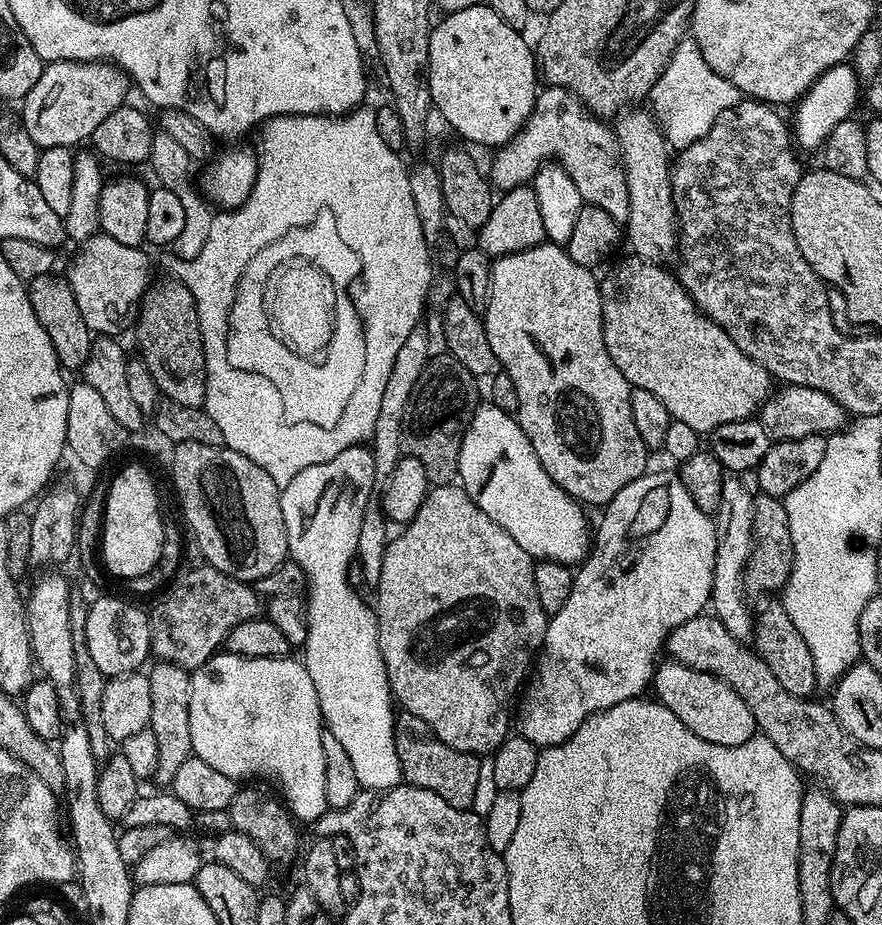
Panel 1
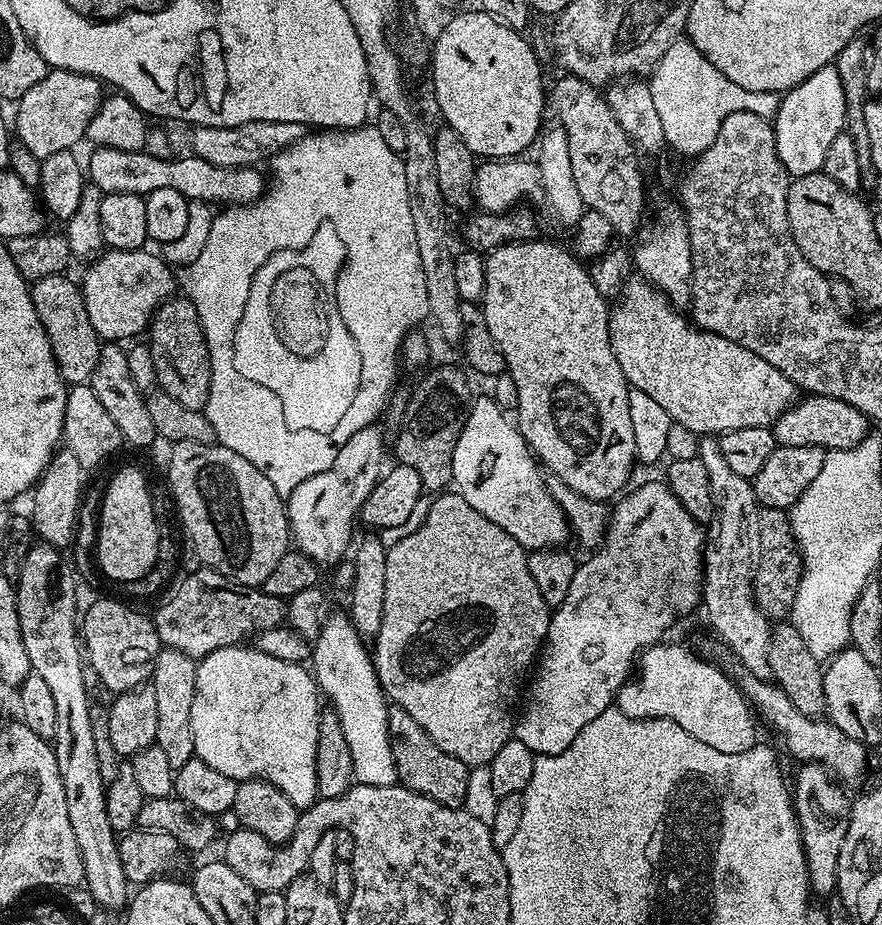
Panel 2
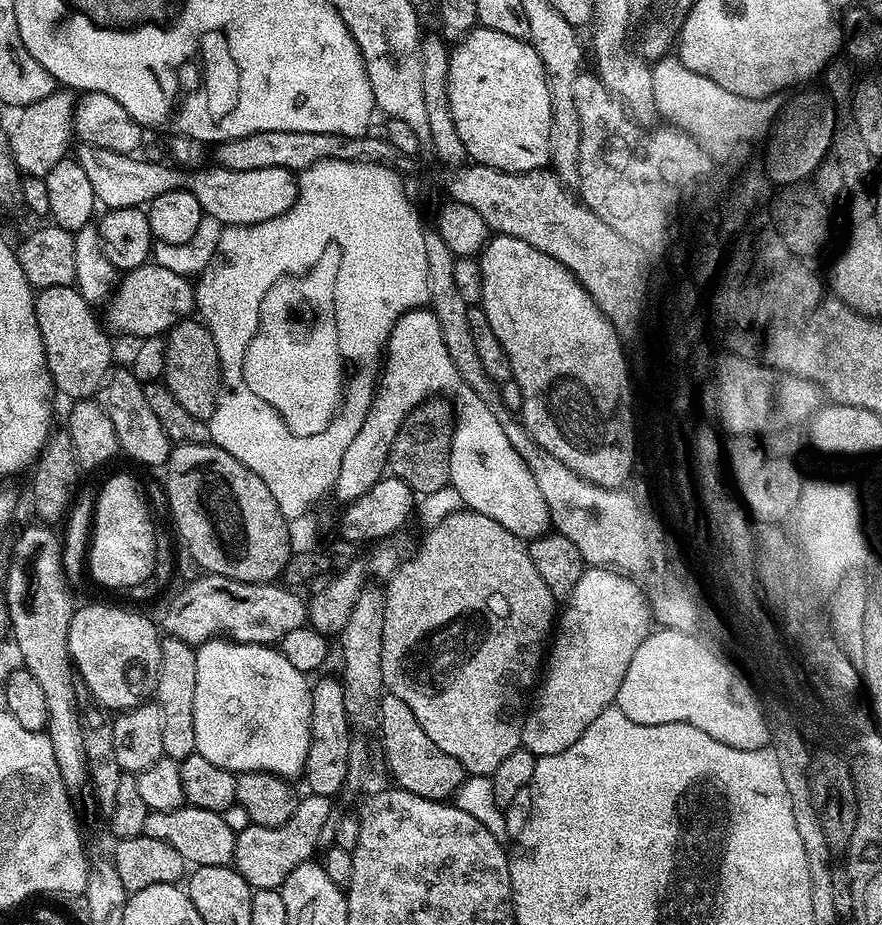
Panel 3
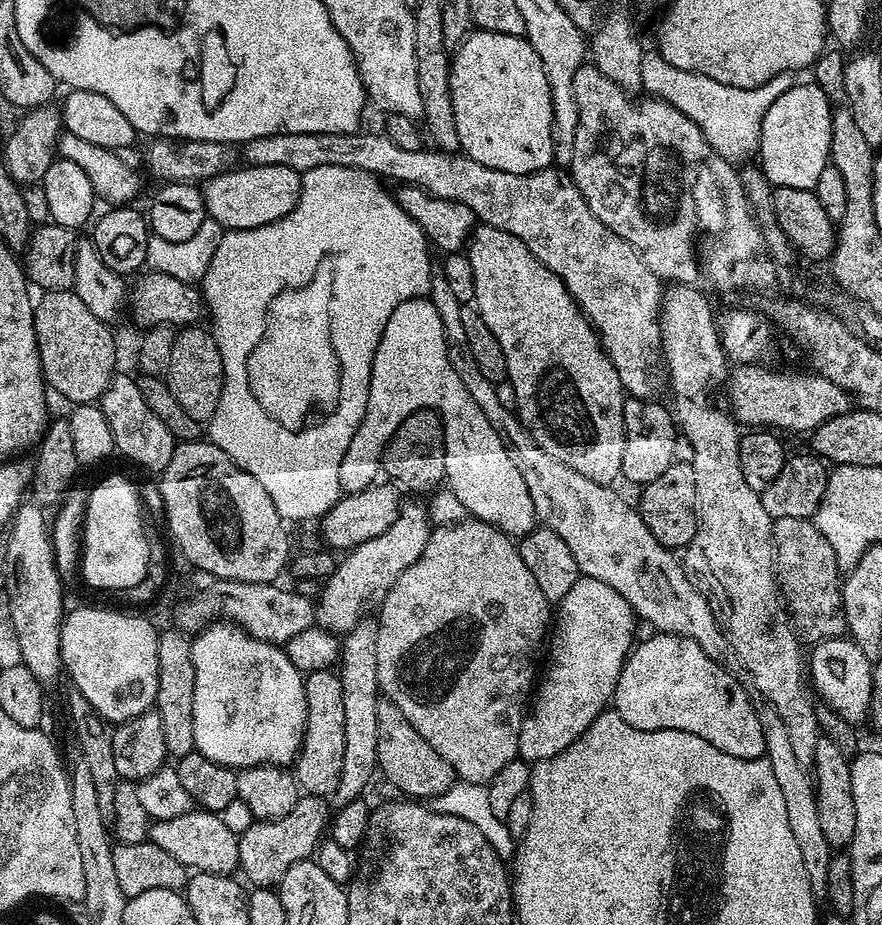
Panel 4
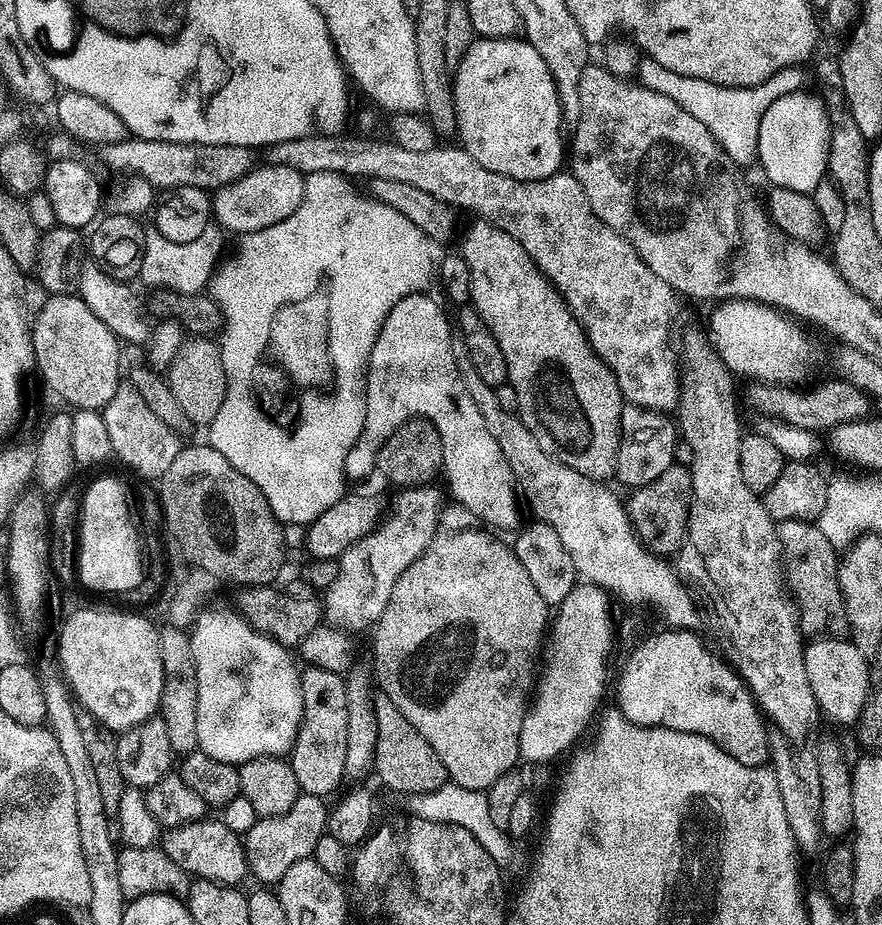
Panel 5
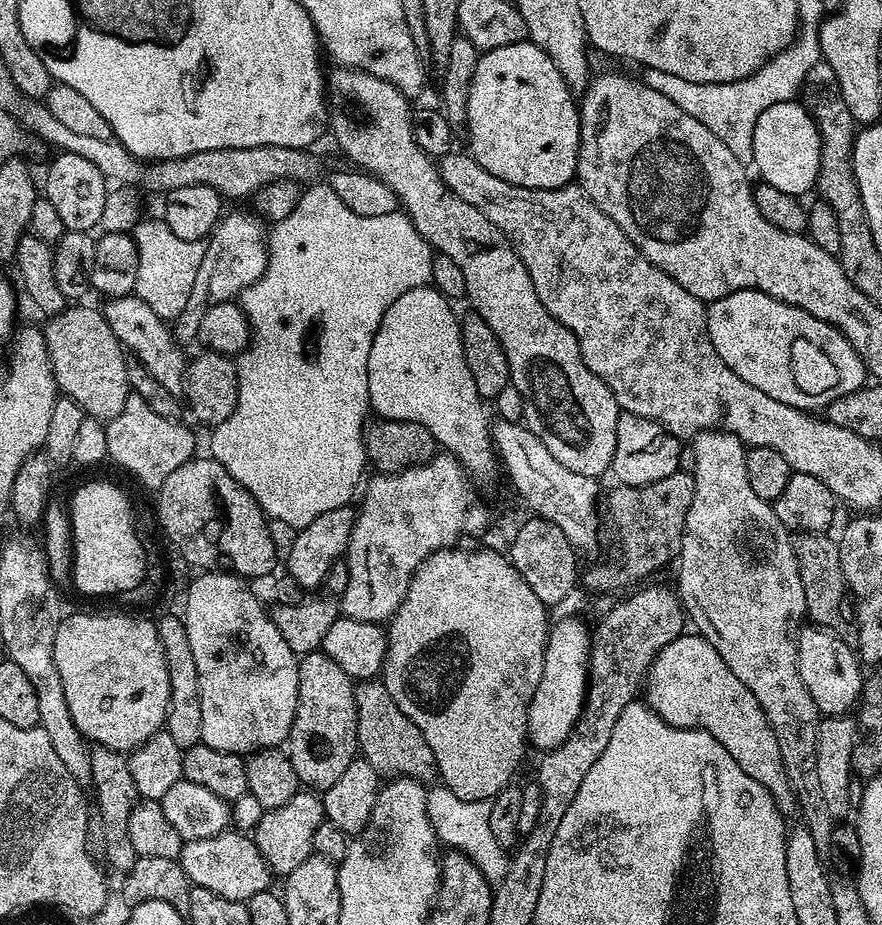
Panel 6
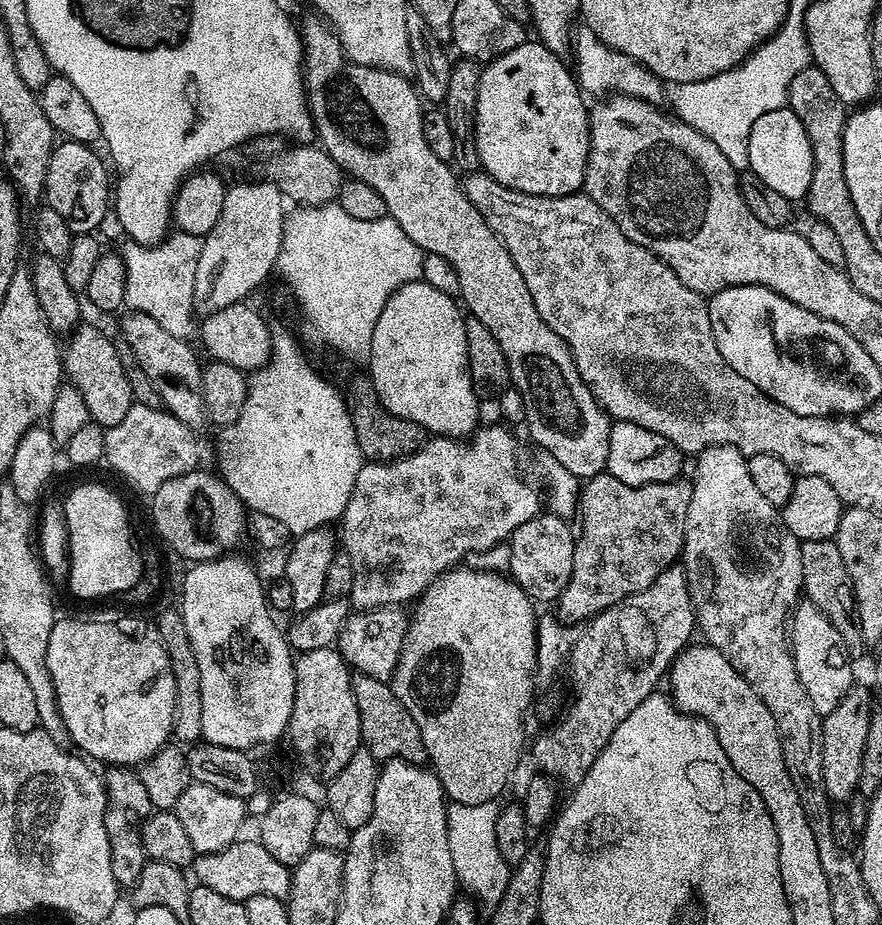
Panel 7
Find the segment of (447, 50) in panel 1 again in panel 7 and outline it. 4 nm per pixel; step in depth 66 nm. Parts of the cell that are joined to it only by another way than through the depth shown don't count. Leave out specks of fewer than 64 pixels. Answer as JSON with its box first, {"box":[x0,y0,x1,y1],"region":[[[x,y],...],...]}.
{"box":[476,42,590,196],"region":[[[525,42],[519,44],[514,50],[502,54],[498,58],[487,61],[483,65],[480,73],[480,81],[477,86],[477,106],[476,106],[476,142],[477,150],[480,155],[480,168],[494,177],[502,186],[510,186],[510,190],[518,190],[526,194],[535,196],[570,196],[579,193],[584,186],[584,171],[588,161],[588,150],[590,148],[590,134],[588,133],[588,114],[589,105],[584,105],[586,101],[585,93],[579,84],[571,67],[564,65],[565,61],[539,42]]]}

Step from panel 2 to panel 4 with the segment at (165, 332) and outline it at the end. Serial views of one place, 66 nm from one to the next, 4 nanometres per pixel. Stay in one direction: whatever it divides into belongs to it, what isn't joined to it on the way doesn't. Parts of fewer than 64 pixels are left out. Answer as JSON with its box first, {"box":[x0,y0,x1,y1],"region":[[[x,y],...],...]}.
{"box":[166,326,224,422],"region":[[[184,326],[179,329],[174,351],[170,354],[170,366],[166,379],[170,386],[170,394],[178,398],[182,410],[190,414],[190,418],[207,422],[212,419],[218,406],[218,398],[224,385],[224,367],[222,354],[216,345],[215,335],[211,331],[203,332],[200,326]]]}

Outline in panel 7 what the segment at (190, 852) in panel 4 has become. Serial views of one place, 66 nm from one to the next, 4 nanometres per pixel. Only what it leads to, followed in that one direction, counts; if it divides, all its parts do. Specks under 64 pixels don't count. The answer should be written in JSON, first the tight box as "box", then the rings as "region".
{"box":[194,838,292,902],"region":[[[237,838],[221,852],[205,852],[197,855],[194,861],[199,887],[209,888],[225,898],[241,902],[254,898],[254,894],[270,894],[270,898],[287,901],[288,891],[292,888],[292,874],[289,865],[278,862],[267,852],[259,839],[244,840]]]}

